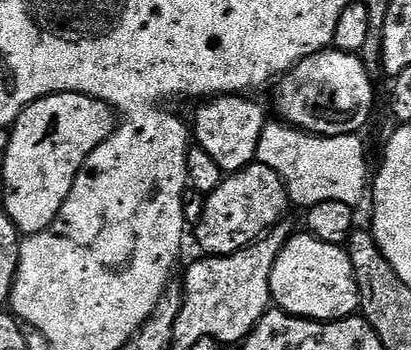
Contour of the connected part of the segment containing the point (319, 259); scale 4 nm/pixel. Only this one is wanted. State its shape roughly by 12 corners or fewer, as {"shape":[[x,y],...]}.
{"shape":[[305,232],[276,256],[285,314],[338,322],[360,306],[345,249]]}

